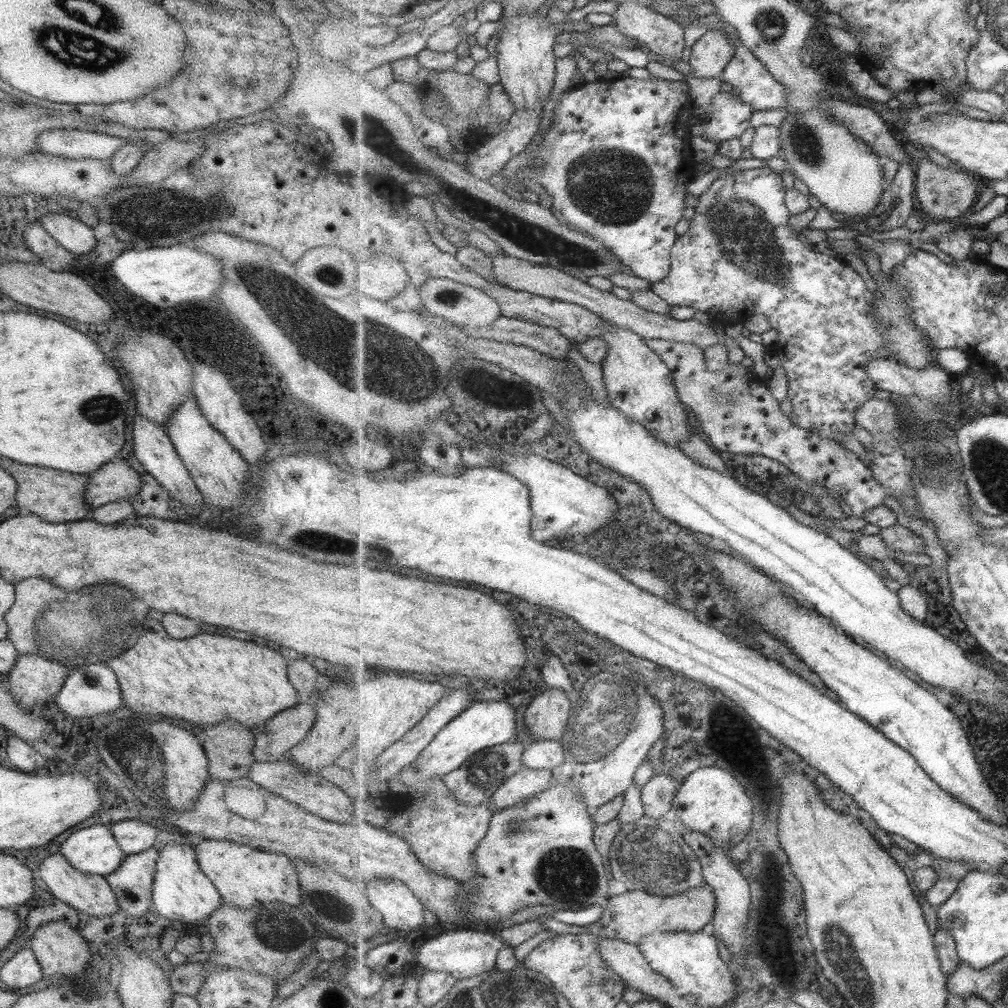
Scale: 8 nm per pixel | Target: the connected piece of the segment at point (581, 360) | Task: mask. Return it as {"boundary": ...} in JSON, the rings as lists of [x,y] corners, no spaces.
{"boundary":[[[570,339],[574,350],[570,352],[568,361],[574,362],[576,366],[582,370],[583,381],[586,381],[588,388],[592,392],[593,400],[602,404],[605,408],[611,408],[613,403],[609,397],[609,392],[604,382],[604,367],[601,363],[589,362],[578,349],[578,345],[574,340]]]}

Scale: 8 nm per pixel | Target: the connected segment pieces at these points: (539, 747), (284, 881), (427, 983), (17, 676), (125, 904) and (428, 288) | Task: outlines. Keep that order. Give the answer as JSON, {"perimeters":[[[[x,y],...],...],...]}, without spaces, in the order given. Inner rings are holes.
{"perimeters":[[[[558,740],[535,741],[524,753],[526,766],[538,770],[554,770],[566,761],[567,750]]],[[[204,839],[194,847],[202,872],[213,882],[223,903],[244,910],[260,903],[272,902],[301,907],[302,897],[300,897],[300,882],[298,882],[296,866],[287,856],[228,840]]],[[[428,971],[421,979],[420,998],[426,1006],[436,1006],[452,992],[459,982],[459,978],[450,972]]],[[[23,654],[8,673],[6,684],[16,702],[32,711],[36,706],[44,708],[46,700],[60,692],[71,669],[37,654]]],[[[157,844],[138,854],[126,855],[120,866],[105,877],[111,890],[116,894],[120,909],[126,916],[144,916],[152,910],[153,881],[157,871],[159,850],[161,850],[160,844]]],[[[448,277],[426,281],[420,288],[420,294],[422,304],[426,305],[434,315],[444,317],[456,325],[484,328],[492,326],[499,318],[503,317],[500,303],[487,292],[475,286],[456,282]]]]}

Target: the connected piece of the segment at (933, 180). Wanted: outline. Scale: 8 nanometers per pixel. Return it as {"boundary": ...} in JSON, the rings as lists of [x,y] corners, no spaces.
{"boundary":[[[922,160],[922,166],[917,168],[917,208],[921,213],[930,221],[950,221],[952,218],[958,218],[963,214],[970,211],[980,200],[981,192],[978,192],[978,184],[974,177],[968,175],[968,171],[961,167],[956,169],[956,167],[944,167],[940,166],[932,161]]]}

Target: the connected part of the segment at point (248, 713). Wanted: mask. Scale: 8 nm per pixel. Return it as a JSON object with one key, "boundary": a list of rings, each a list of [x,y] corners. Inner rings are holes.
{"boundary":[[[150,615],[144,622],[138,642],[124,654],[111,658],[106,663],[117,674],[126,708],[148,716],[178,718],[203,728],[234,719],[246,728],[259,729],[273,716],[296,706],[302,700],[288,680],[288,664],[278,652],[266,646],[258,646],[254,642],[242,642],[230,636],[201,632],[188,640],[176,640],[168,636],[160,620],[154,620]]]}

